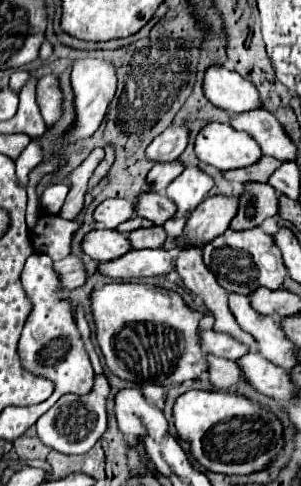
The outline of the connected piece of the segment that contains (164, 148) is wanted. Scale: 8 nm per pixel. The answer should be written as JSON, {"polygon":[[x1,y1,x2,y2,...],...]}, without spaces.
{"polygon":[[170,126,146,148,146,158,154,162,174,162,188,144,188,128]]}

